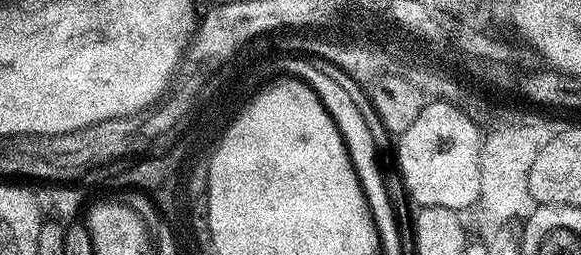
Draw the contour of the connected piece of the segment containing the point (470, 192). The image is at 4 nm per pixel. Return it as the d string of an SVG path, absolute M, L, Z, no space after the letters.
M445 101L425 106L421 114L417 114L413 126L397 140L397 171L403 177L408 197L419 206L445 206L456 210L475 206L481 194L483 141L481 128L457 106Z

